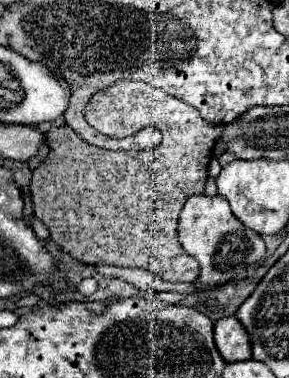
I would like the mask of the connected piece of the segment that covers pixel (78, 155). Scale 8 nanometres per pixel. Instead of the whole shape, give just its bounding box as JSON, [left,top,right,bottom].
[31,99,223,277]

